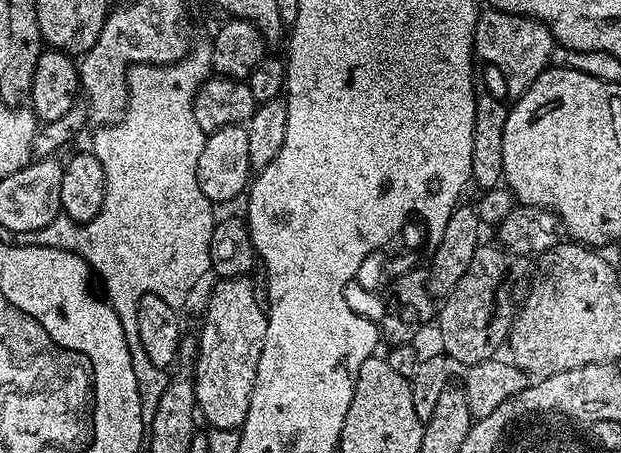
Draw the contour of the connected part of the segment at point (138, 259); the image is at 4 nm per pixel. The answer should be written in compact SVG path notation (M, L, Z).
M194 43L190 47L189 53L181 60L176 60L174 64L135 64L129 70L129 75L125 77L125 85L129 88L129 100L125 104L125 115L115 124L106 124L98 127L97 132L93 136L93 145L91 151L94 156L99 158L99 166L103 166L103 174L105 175L105 193L103 194L103 206L99 210L99 214L95 218L91 218L86 224L77 224L70 216L60 214L49 225L43 226L37 232L20 233L19 240L22 244L38 244L39 246L51 246L52 248L62 248L68 252L79 254L89 263L92 275L101 279L101 284L105 287L103 291L104 299L115 310L115 314L119 318L119 322L123 326L123 338L127 338L127 350L130 351L131 366L134 367L134 375L136 389L139 393L140 414L142 415L143 428L147 432L152 425L152 419L155 418L156 407L163 396L164 390L167 388L169 381L168 371L159 368L148 358L147 352L143 348L143 344L139 337L139 324L137 316L137 307L139 302L147 294L155 294L159 298L163 298L163 302L167 302L167 306L178 310L184 309L185 299L193 292L193 287L204 278L209 276L211 269L209 265L209 247L211 246L211 236L213 225L215 223L214 205L210 204L208 198L203 194L203 190L199 190L199 178L197 177L197 167L199 166L199 154L203 154L203 146L205 145L206 132L199 130L199 122L195 122L195 114L193 113L193 103L195 102L195 94L201 89L201 84L208 80L213 72L213 46L212 43L205 44Z

